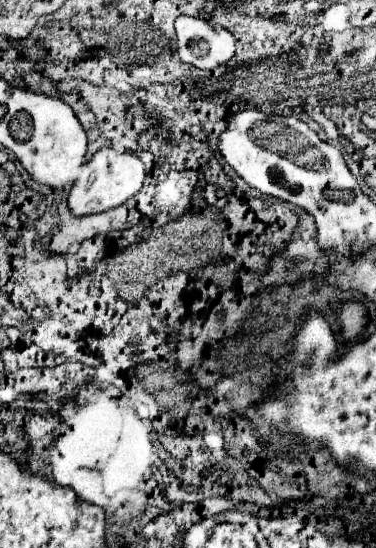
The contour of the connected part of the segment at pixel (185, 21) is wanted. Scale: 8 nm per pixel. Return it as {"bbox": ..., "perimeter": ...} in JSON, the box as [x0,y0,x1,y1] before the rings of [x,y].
{"bbox":[176,16,236,70],"perimeter":[[[178,16],[176,34],[184,62],[204,70],[214,70],[214,66],[226,64],[236,52],[234,36],[208,20]]]}

